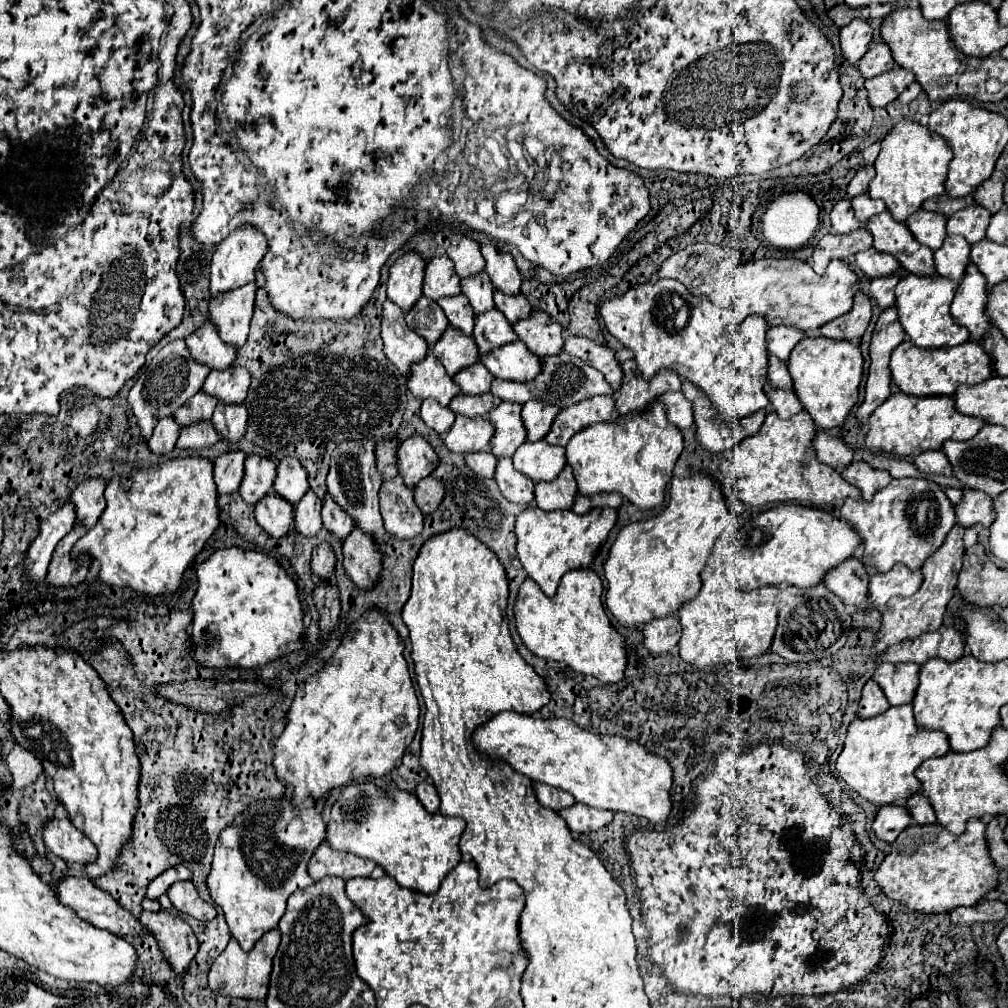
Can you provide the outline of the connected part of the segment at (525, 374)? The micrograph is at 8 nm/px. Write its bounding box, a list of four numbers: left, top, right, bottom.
[479,340,541,380]

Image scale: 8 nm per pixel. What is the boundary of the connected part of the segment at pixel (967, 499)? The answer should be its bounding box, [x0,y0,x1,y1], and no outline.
[955,490,995,528]

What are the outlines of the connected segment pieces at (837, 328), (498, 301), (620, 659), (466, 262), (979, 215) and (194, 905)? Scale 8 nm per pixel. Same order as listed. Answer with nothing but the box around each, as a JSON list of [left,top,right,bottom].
[[821,292,871,340],[493,290,531,324],[515,568,627,682],[447,234,485,278],[947,204,991,244],[169,882,215,920]]

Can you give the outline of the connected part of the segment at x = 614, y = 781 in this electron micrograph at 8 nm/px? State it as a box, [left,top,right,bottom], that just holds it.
[473,712,673,822]

